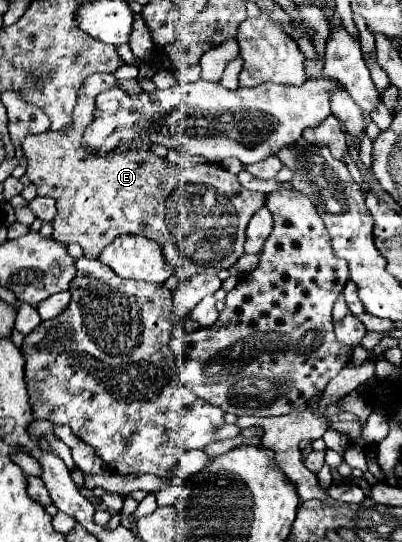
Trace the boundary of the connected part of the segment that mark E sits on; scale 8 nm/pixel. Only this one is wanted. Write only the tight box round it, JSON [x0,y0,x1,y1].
[23,73,265,279]

